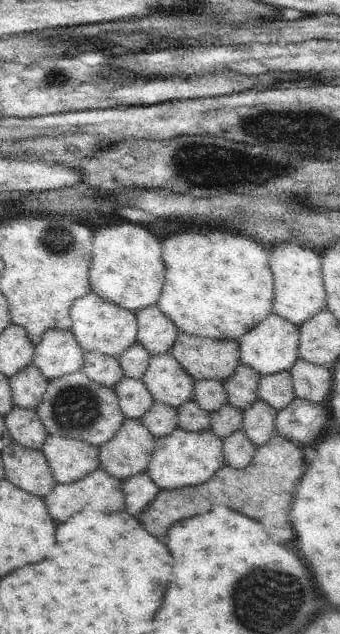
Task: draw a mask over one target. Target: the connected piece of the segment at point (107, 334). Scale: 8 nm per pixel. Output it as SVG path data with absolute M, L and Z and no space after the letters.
M95 291L77 298L70 308L71 332L85 352L101 352L103 356L118 358L127 348L137 342L138 324L136 313L117 304L103 300Z

